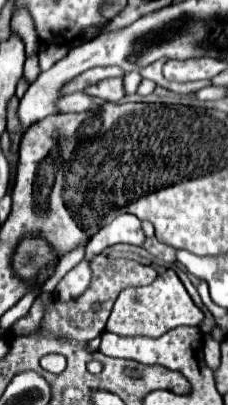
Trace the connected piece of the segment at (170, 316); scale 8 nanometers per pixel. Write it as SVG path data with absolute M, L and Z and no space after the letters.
M167 269L151 285L129 287L117 297L113 311L109 315L109 321L107 321L107 331L117 333L117 335L161 337L169 329L175 329L181 325L199 327L203 323L203 319L205 319L203 311L193 303L193 299L185 291L183 283L179 281L177 273L173 269Z

